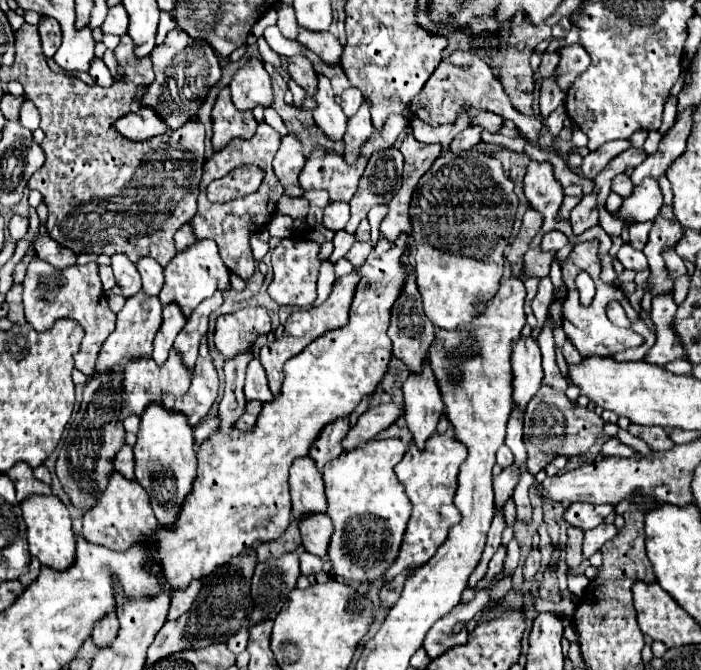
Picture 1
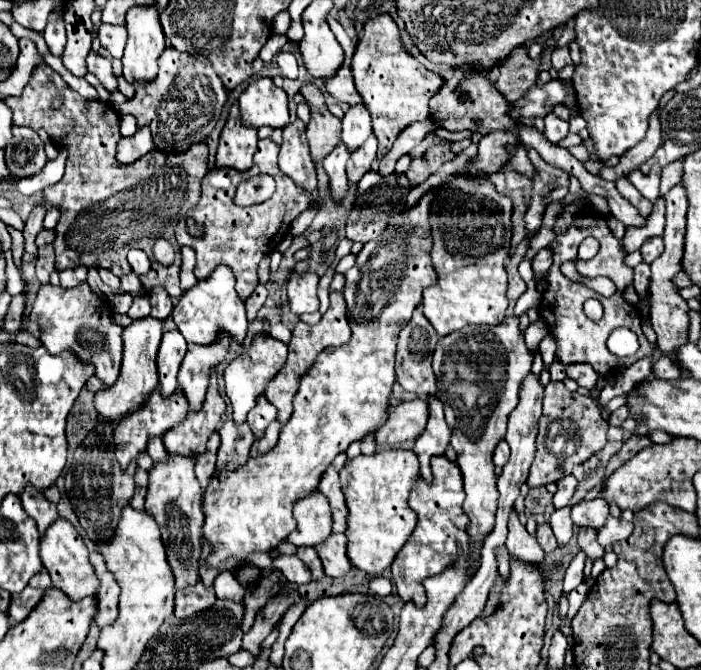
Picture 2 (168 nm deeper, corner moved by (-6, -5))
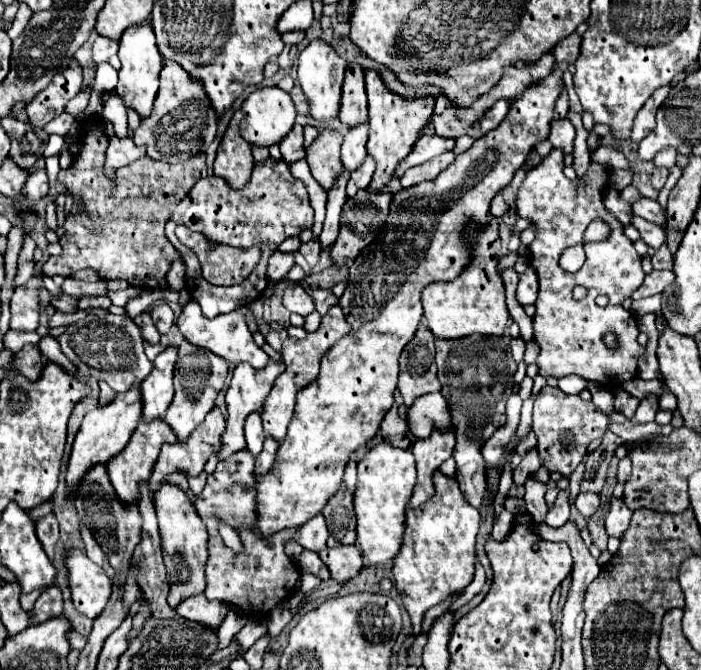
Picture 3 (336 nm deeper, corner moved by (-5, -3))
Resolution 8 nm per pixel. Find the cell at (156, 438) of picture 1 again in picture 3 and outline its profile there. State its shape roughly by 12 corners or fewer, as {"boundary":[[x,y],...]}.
{"boundary":[[175,483],[155,493],[169,605],[205,591],[207,529]]}

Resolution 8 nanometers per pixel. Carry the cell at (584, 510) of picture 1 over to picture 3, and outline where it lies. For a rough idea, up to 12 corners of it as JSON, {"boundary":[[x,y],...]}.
{"boundary":[[579,493],[575,507],[583,517],[599,509],[597,493]]}

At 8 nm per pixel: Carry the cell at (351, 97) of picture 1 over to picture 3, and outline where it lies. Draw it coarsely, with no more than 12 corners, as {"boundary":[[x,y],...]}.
{"boundary":[[369,125],[351,127],[341,147],[349,171],[361,165]]}

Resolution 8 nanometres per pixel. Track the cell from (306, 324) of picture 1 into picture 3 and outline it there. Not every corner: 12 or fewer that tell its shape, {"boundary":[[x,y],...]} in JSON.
{"boundary":[[339,305],[317,331],[283,341],[287,369],[263,403],[263,429],[283,441],[297,391],[351,327]]}

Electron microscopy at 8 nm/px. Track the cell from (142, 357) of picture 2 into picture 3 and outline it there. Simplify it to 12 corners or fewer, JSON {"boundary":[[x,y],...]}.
{"boundary":[[139,385],[85,415],[67,493],[127,445],[143,415]]}

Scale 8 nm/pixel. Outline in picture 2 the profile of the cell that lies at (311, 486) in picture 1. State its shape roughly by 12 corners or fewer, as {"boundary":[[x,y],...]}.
{"boundary":[[318,491],[296,503],[294,545],[316,547],[332,531]]}

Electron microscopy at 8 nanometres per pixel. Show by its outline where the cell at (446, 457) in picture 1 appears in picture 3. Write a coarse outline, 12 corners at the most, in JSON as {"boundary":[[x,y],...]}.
{"boundary":[[437,469],[405,509],[395,585],[415,635],[471,583],[479,511]]}

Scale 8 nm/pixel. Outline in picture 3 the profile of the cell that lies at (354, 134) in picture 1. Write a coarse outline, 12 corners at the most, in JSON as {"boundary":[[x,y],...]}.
{"boundary":[[367,155],[359,169],[351,173],[347,195],[367,189],[375,161]]}

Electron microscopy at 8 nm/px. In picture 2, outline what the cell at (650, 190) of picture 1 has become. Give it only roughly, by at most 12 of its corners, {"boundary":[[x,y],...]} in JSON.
{"boundary":[[652,167],[648,175],[630,173],[628,179],[646,199],[660,195],[662,167]]}

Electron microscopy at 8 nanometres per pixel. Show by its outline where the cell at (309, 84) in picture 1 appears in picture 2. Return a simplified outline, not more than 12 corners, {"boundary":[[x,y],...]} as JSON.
{"boundary":[[302,87],[312,119],[306,127],[310,155],[322,163],[340,143],[340,119],[328,113],[322,93]]}

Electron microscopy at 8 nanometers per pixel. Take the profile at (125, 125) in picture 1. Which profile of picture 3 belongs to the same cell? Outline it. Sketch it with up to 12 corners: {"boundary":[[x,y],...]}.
{"boundary":[[113,135],[105,155],[105,173],[145,155],[131,137]]}

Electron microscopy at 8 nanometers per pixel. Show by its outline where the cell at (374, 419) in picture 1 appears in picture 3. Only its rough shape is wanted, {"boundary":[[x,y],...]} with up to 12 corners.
{"boundary":[[441,393],[417,397],[407,431],[419,439],[433,427],[447,431],[451,413]]}

